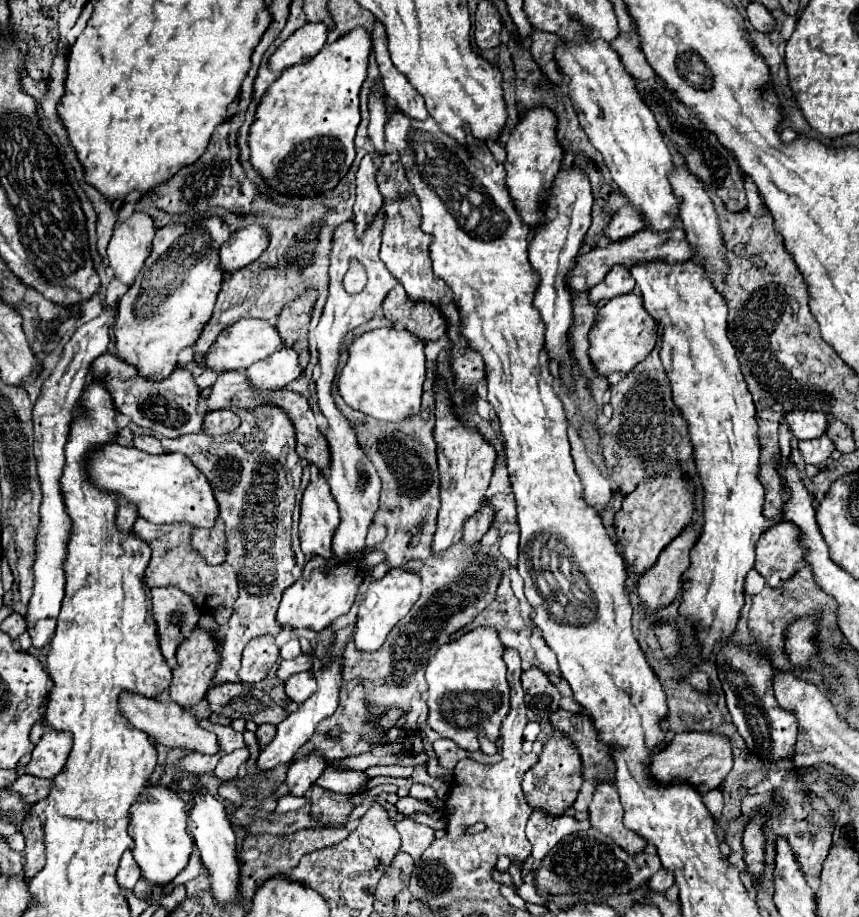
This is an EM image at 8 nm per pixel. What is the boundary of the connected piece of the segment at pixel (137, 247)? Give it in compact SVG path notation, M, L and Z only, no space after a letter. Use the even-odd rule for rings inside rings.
M134 212L126 222L116 224L108 246L108 260L114 276L122 284L134 284L140 268L152 252L154 234L156 224L146 212Z

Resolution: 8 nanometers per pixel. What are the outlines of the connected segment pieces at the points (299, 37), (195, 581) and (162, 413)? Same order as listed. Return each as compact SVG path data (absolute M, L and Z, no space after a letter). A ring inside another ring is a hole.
M312 22L304 24L276 48L276 52L270 56L268 68L272 68L272 72L282 72L290 66L314 58L322 50L326 36L328 28L324 24L312 24Z
M144 518L136 520L136 524L132 528L134 536L148 542L148 546L152 548L152 556L150 556L150 562L146 568L146 578L144 578L146 586L148 588L162 588L166 584L178 586L182 592L190 594L196 608L200 608L204 612L216 610L220 606L224 606L224 608L234 606L236 596L238 596L238 580L236 580L232 566L226 562L220 566L206 564L206 560L190 544L190 530L192 530L192 526L184 524L184 522L158 526Z
M106 352L92 362L90 380L100 380L104 388L112 394L116 410L126 414L134 424L142 428L150 428L166 438L178 438L202 430L202 416L198 414L200 388L196 386L194 376L188 370L176 368L168 378L154 382L148 378L140 378L134 366L124 364L120 358Z

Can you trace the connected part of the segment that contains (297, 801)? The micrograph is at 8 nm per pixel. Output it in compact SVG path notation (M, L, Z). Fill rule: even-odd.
M287 795L284 797L278 798L278 806L274 810L274 814L284 814L289 811L294 811L302 806L305 806L307 803L305 796L296 797L292 795Z

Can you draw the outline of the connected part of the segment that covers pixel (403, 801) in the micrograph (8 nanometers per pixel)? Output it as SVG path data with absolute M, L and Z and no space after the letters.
M406 796L406 798L400 798L396 802L396 808L404 814L404 816L412 816L416 812L424 812L424 814L436 814L440 812L440 808L436 808L434 804L430 804L428 800L416 800L412 796Z

